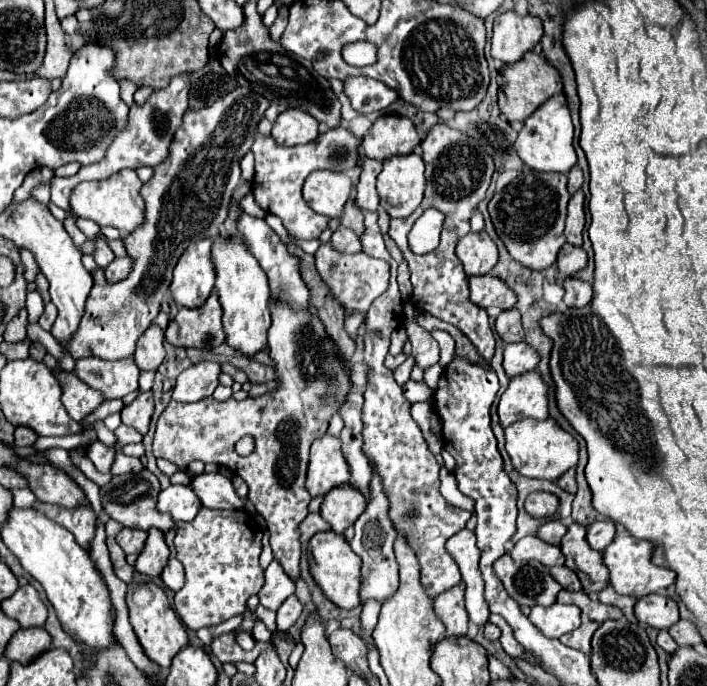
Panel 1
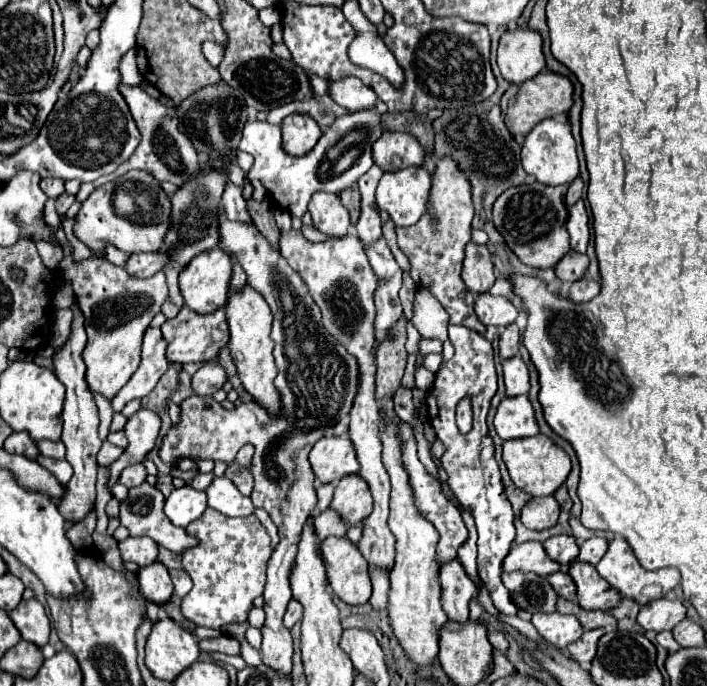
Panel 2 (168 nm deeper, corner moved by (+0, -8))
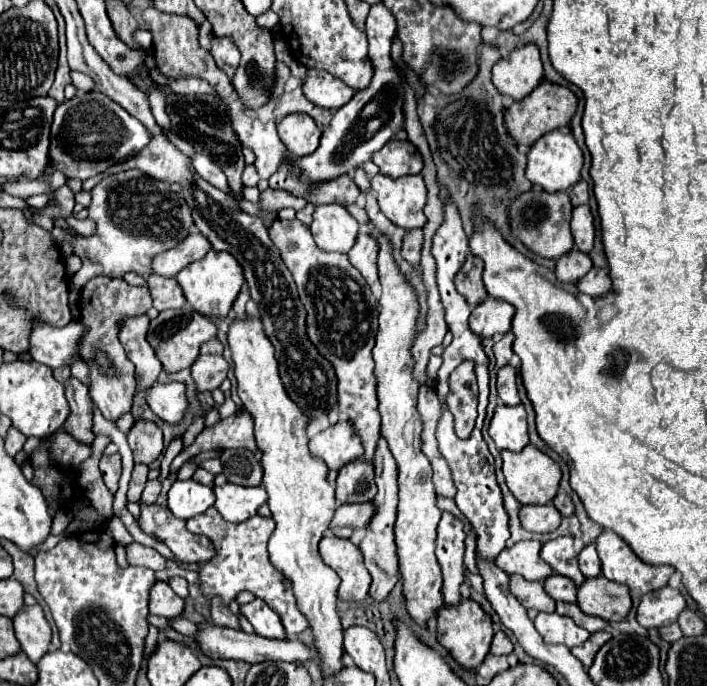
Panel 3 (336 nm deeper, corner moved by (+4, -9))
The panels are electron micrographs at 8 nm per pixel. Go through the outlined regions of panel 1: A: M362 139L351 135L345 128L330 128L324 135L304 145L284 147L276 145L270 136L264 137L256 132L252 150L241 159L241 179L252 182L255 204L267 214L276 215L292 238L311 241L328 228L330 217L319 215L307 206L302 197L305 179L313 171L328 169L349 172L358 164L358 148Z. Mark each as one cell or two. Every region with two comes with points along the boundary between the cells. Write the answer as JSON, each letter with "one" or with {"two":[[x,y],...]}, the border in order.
{"A":{"two":[[252,150],[254,156],[254,175],[252,181]]}}

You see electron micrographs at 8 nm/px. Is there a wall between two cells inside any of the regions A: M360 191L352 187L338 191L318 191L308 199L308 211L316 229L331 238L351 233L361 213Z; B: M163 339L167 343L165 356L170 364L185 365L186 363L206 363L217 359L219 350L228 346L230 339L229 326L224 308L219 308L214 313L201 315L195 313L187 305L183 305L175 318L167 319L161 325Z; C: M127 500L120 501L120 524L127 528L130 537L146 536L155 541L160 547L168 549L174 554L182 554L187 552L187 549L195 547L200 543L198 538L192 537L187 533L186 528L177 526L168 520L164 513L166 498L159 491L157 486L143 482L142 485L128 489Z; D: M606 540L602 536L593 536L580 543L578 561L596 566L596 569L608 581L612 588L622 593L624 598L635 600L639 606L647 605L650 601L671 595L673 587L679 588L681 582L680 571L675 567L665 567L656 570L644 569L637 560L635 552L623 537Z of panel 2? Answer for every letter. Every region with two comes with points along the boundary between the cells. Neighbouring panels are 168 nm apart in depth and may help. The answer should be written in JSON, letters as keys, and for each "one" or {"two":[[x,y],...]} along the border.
{"A":{"two":[[336,191],[338,199],[349,213],[352,226]]},"B":"one","C":"one","D":{"two":[[608,540],[606,550],[596,565]]}}

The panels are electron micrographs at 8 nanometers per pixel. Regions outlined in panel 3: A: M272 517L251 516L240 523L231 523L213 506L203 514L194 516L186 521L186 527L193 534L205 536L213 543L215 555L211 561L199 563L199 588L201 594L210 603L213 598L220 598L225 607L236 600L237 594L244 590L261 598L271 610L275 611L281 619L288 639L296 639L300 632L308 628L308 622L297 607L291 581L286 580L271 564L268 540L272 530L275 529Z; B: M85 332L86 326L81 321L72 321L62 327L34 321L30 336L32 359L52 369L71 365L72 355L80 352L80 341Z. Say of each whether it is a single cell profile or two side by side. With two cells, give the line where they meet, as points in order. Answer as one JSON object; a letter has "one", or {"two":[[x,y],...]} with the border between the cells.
{"A":"one","B":"one"}

